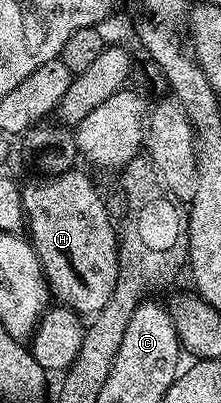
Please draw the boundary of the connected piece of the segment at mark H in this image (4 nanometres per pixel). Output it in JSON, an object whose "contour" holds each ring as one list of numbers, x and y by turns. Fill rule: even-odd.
{"contour":[[79,170,35,177,32,183,24,182,21,188,25,231,41,261,54,302,76,311,80,317,91,317,113,297,117,285,119,240,116,224,115,227,111,224,94,181]]}

